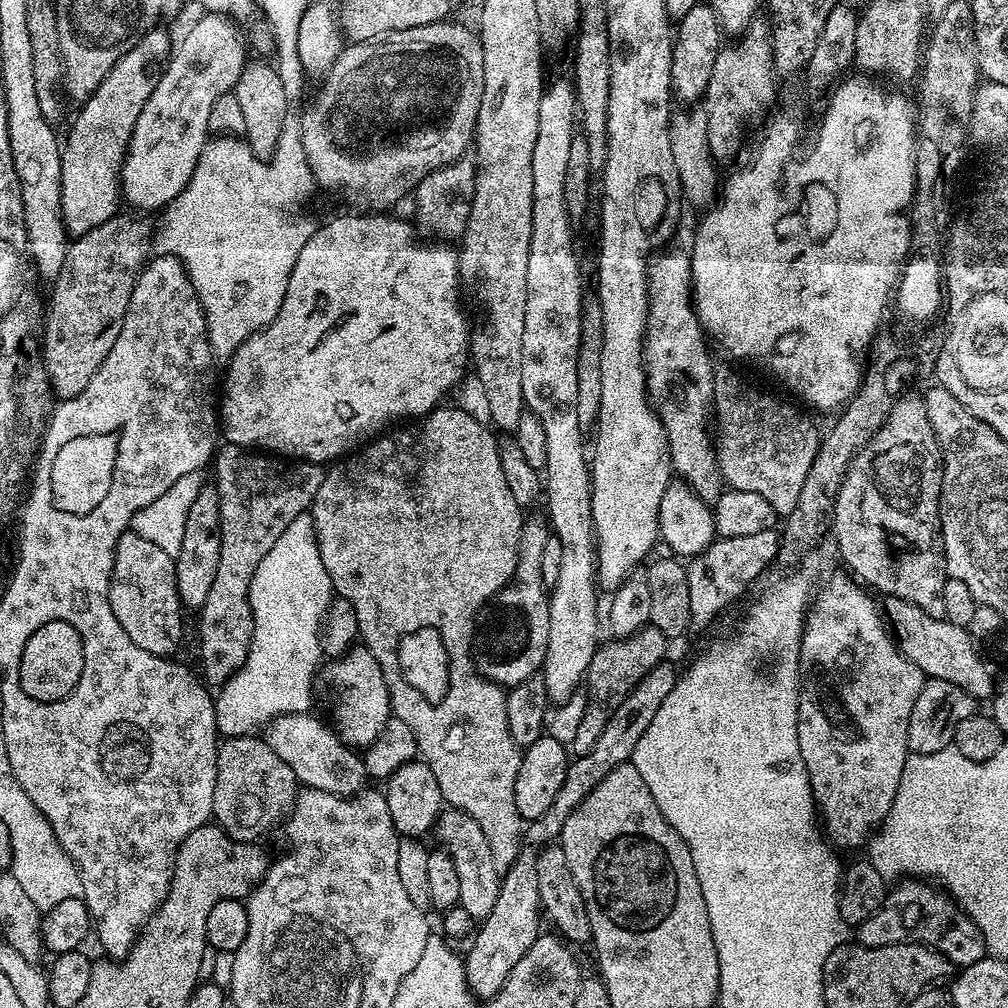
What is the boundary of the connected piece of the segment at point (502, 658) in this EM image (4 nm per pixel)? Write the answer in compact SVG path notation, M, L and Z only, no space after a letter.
M529 519L520 535L520 553L512 583L491 601L488 629L478 636L478 651L474 659L485 680L510 689L518 682L537 675L544 667L546 646L550 638L549 585L542 578L542 549L546 546L550 528L543 519Z

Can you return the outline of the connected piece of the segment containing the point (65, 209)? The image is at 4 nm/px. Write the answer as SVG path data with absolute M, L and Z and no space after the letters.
M153 26L136 41L136 45L129 52L122 54L118 62L106 74L106 78L94 90L94 94L79 105L80 113L72 120L72 129L62 140L62 214L64 215L64 229L69 237L75 238L86 234L95 227L102 226L112 216L117 215L119 204L122 204L122 189L120 186L120 171L124 165L124 155L128 152L128 143L134 134L134 122L138 122L138 114L160 81L161 71L169 59L170 44L168 36Z

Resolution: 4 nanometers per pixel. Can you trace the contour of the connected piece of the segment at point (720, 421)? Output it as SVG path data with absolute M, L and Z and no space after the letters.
M722 378L716 380L714 393L714 443L716 460L719 462L720 474L728 488L750 490L750 494L762 494L766 502L776 511L777 517L786 518L802 494L802 482L810 474L810 466L820 450L822 432L803 412L803 407L795 408L788 400L780 396L771 396L768 392L740 392L736 384L727 384Z

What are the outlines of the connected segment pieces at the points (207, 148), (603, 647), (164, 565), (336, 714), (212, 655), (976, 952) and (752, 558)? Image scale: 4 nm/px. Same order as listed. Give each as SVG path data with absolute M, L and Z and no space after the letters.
M299 131L282 133L276 143L276 153L267 162L252 151L247 139L220 134L204 145L186 190L163 209L164 217L154 232L155 247L163 255L177 256L184 263L208 323L212 354L221 361L231 360L246 338L262 332L280 313L294 262L298 262L298 254L302 254L314 231L314 224L306 217L291 216L288 212L306 203L312 196L312 188L312 171L304 157Z
M649 626L638 630L632 636L622 636L609 639L609 644L601 643L596 649L594 658L588 667L586 677L587 708L578 726L577 736L570 743L570 748L576 756L586 754L594 742L598 742L598 734L606 727L606 722L618 706L622 706L622 698L630 694L630 690L639 680L665 659L668 652L669 637L662 630Z
M131 530L124 532L114 550L110 608L114 610L114 618L122 622L122 630L130 634L130 642L134 642L134 646L145 648L148 652L152 648L160 648L160 656L171 657L184 636L174 557L154 546L154 542L142 538L142 534Z
M353 646L344 656L329 659L322 668L322 684L328 687L328 700L332 703L332 720L343 744L353 750L372 745L382 730L393 719L392 703L378 658L363 646Z
M221 443L214 453L214 468L216 464L216 481L214 487L220 495L220 529L222 530L222 546L218 554L218 578L214 578L214 586L210 586L210 598L206 598L204 607L199 609L200 616L200 656L204 659L204 664L208 667L209 685L222 686L231 676L236 673L239 668L246 662L246 658L250 654L250 646L254 638L254 614L250 610L250 582L254 582L254 573L258 571L258 565L261 564L262 558L266 558L266 554L270 551L270 546L274 546L274 542L278 542L278 538L282 538L282 534L286 534L286 526L290 526L290 522L294 522L294 518L305 515L311 509L314 498L318 494L318 486L322 486L324 481L325 469L319 464L315 464L313 460L298 460L286 456L277 456L269 454L263 450L253 450L243 448L237 444Z
M904 878L887 893L884 904L855 929L859 943L877 948L887 944L915 942L935 948L957 969L969 968L989 955L982 930L960 909L960 905L935 883L924 878Z
M767 528L758 534L745 534L742 538L717 538L705 552L687 561L690 588L691 627L704 628L719 618L724 612L782 552L782 536L779 531Z

